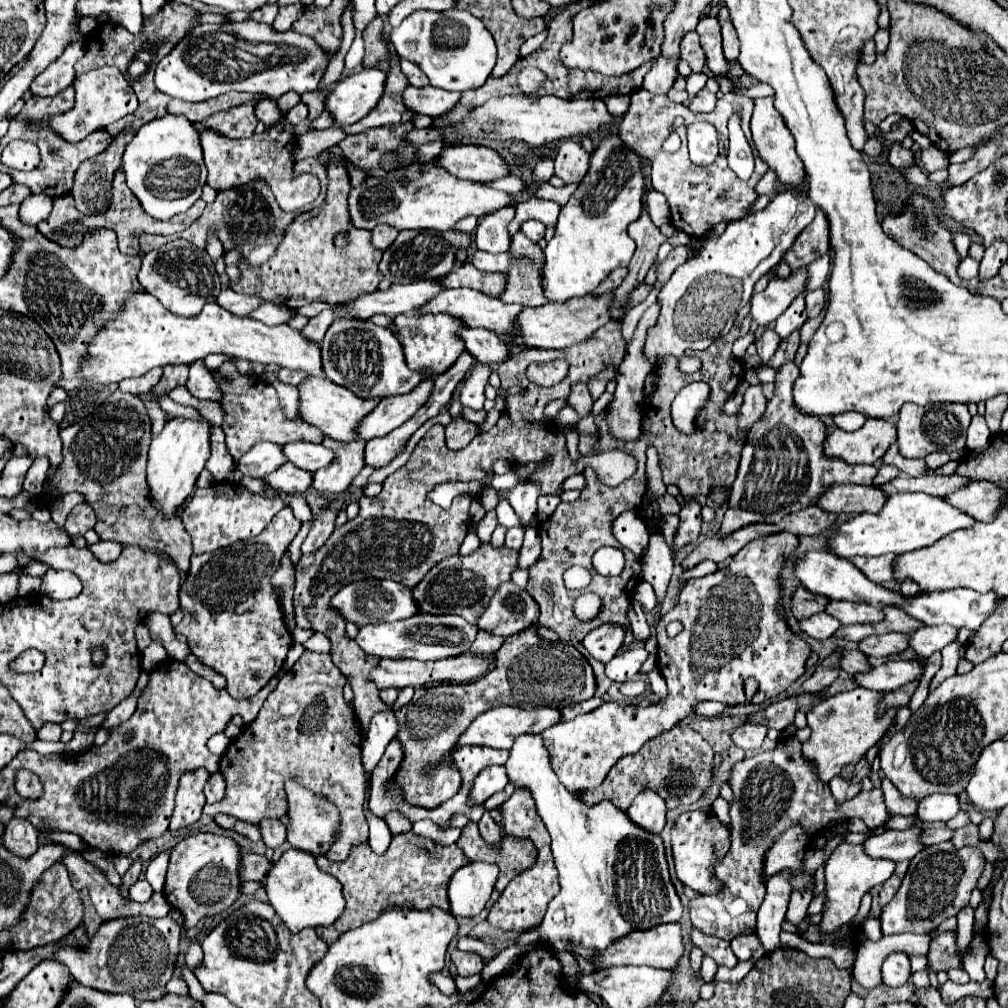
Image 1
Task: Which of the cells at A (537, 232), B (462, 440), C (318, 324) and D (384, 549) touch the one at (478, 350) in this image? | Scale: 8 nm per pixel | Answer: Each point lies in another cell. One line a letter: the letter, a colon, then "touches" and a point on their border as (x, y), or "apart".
A: apart
B: apart
C: apart
D: touches (501, 361)

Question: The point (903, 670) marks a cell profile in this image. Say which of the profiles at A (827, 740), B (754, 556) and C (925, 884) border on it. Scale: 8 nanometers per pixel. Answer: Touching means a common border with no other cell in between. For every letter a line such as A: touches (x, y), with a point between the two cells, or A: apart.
A: touches (869, 689)
B: apart
C: apart

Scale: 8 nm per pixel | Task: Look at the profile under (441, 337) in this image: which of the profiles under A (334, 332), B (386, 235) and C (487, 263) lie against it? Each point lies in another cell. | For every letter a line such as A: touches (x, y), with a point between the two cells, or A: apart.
A: touches (404, 356)
B: apart
C: apart

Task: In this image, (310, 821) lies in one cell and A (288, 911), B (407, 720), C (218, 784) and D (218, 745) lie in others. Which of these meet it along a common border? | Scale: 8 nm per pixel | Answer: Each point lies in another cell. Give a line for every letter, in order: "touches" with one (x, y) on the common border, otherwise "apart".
A: touches (303, 849)
B: apart
C: apart
D: apart

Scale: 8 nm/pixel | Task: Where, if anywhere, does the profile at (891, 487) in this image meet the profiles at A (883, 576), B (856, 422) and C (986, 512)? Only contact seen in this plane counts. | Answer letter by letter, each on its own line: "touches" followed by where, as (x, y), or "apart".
A: apart
B: apart
C: touches (958, 487)

